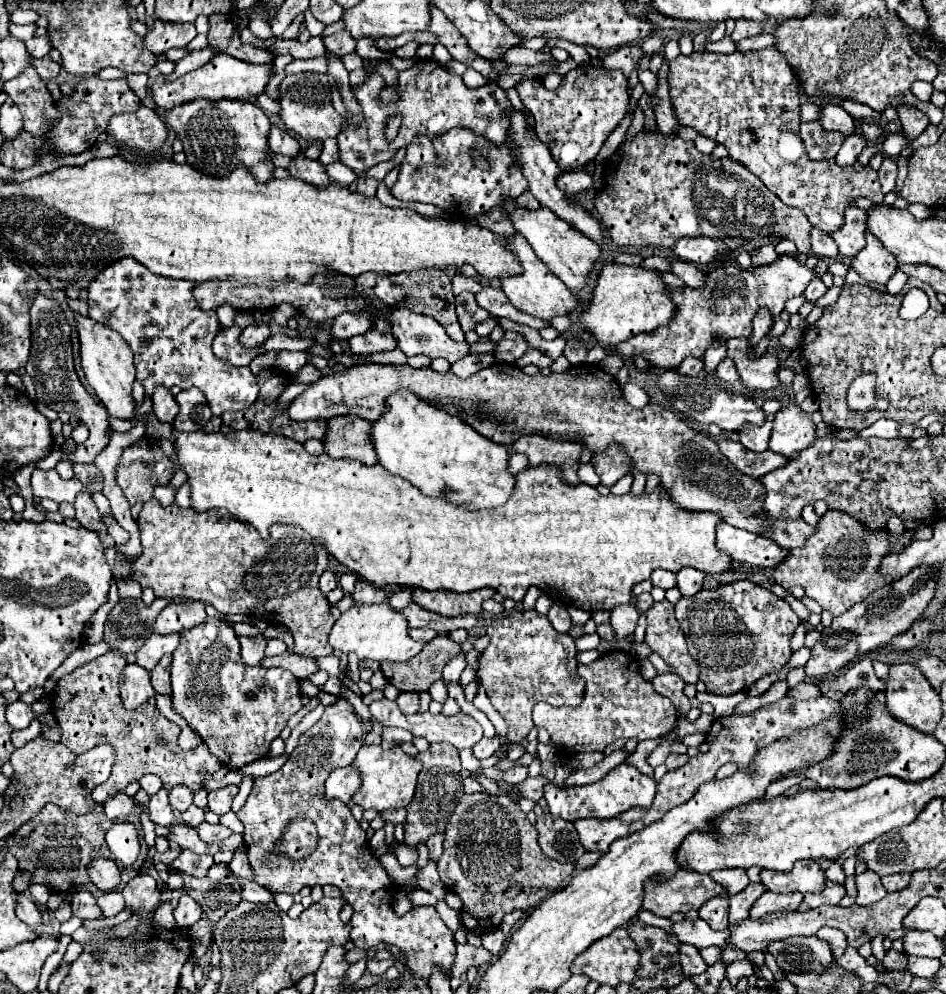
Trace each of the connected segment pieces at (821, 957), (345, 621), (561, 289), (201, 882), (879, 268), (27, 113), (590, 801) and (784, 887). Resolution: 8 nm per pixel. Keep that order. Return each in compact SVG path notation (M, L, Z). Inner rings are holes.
M816 936L778 940L768 946L768 952L776 958L784 972L824 972L824 968L834 964L828 944Z
M388 602L382 604L362 604L352 606L348 612L344 612L332 626L332 632L328 636L328 644L342 654L356 652L360 660L376 660L376 662L406 662L412 656L416 656L424 642L416 642L408 636L408 624L406 618L398 612L394 612Z
M512 234L506 242L506 248L510 252L514 252L514 256L518 256L520 264L522 264L522 272L514 274L514 276L506 276L500 278L500 288L504 290L504 294L508 296L508 300L522 312L528 312L536 318L548 320L550 316L558 316L558 314L568 314L570 310L576 308L576 298L572 296L572 292L566 288L564 282L560 282L542 262L540 258L534 254L534 250L528 246L526 238L522 234Z
M184 874L184 888L204 908L206 918L212 920L212 922L218 922L228 910L236 908L236 904L242 902L242 886L240 886L240 882L238 882L236 876L226 876L220 882L212 882L210 878L194 878L194 876Z
M866 234L866 246L852 258L852 268L868 282L886 284L896 272L896 258L886 252L874 234Z
M28 64L28 68L14 80L4 82L4 90L18 104L24 118L24 128L30 134L50 132L54 122L60 118L46 82L38 76L32 64Z
M620 764L612 772L608 772L602 780L588 784L584 788L556 788L548 784L544 788L544 798L548 802L550 814L560 816L564 820L578 820L578 818L614 818L634 806L648 808L656 794L654 778L642 774L638 768Z
M800 860L790 872L762 870L762 884L772 892L822 892L826 876L816 860Z

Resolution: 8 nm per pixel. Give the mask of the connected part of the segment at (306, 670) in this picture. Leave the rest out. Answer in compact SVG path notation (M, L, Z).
M284 652L284 654L274 656L274 658L264 658L260 662L260 666L264 666L264 668L284 668L284 670L290 670L298 680L308 678L312 672L318 670L318 666L316 666L316 662L312 658L304 658L304 656L290 654L290 652Z

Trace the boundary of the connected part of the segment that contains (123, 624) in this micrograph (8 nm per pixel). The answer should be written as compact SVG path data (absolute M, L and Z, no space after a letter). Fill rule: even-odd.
M124 598L108 614L104 626L104 642L118 652L134 654L144 640L152 636L152 624L158 612L170 604L170 598L156 598L150 606L144 606L140 598Z

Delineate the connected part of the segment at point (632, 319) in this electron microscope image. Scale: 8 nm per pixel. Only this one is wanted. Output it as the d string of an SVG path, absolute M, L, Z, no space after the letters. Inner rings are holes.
M606 264L596 280L588 308L580 314L578 326L594 334L596 342L602 346L614 346L630 340L640 332L652 332L662 324L668 324L674 316L674 306L666 294L666 284L656 270L646 270L642 266Z

